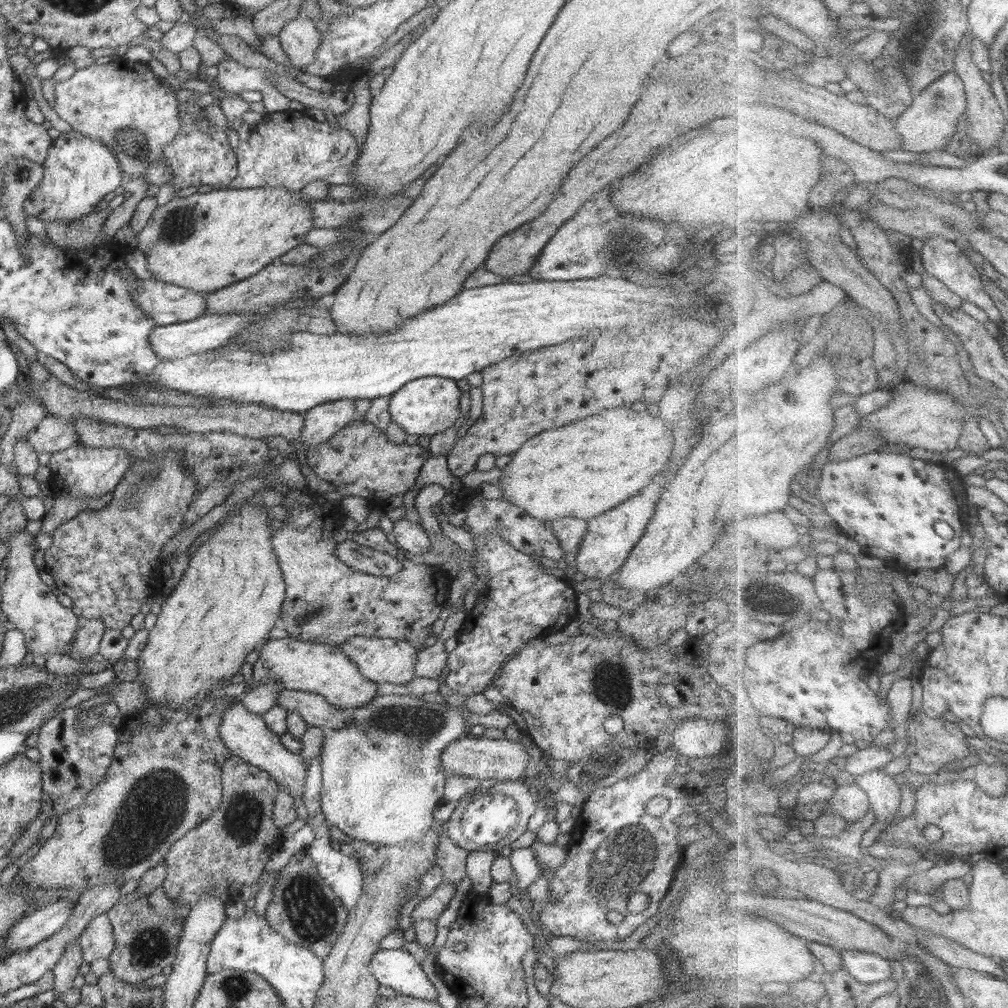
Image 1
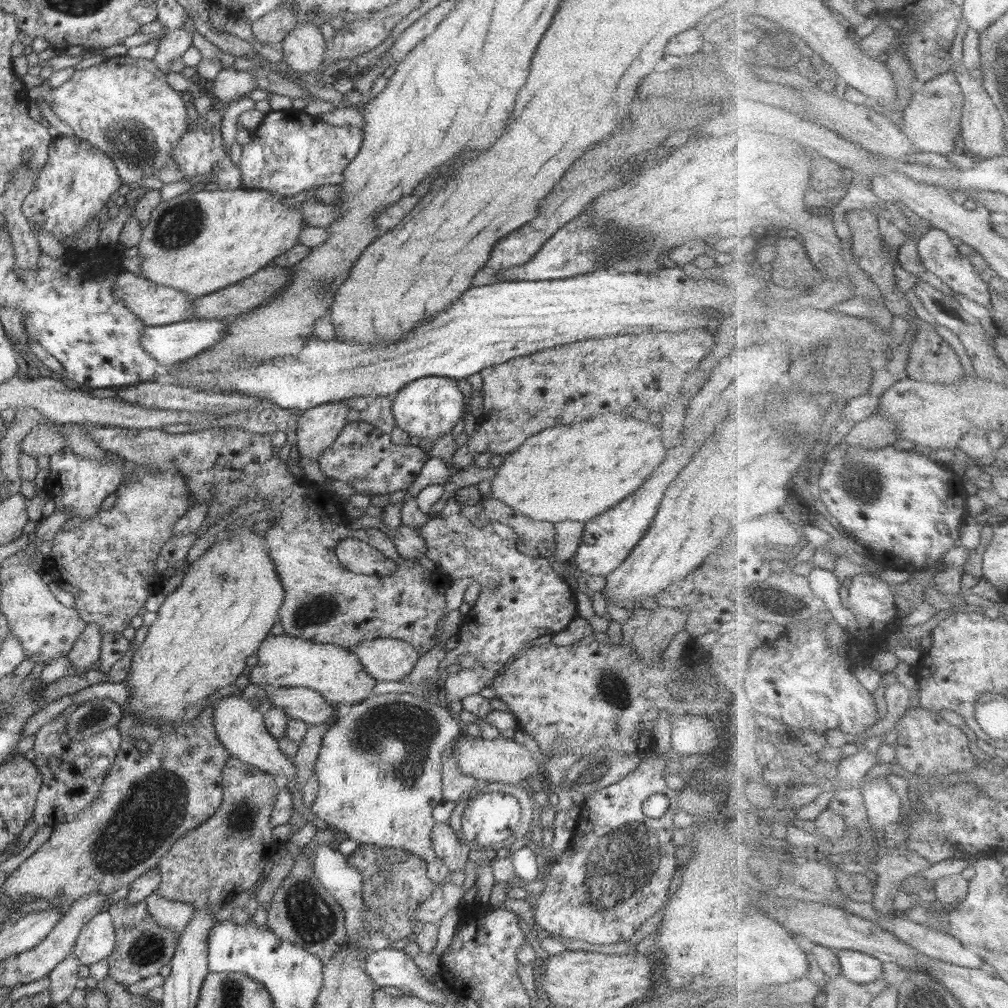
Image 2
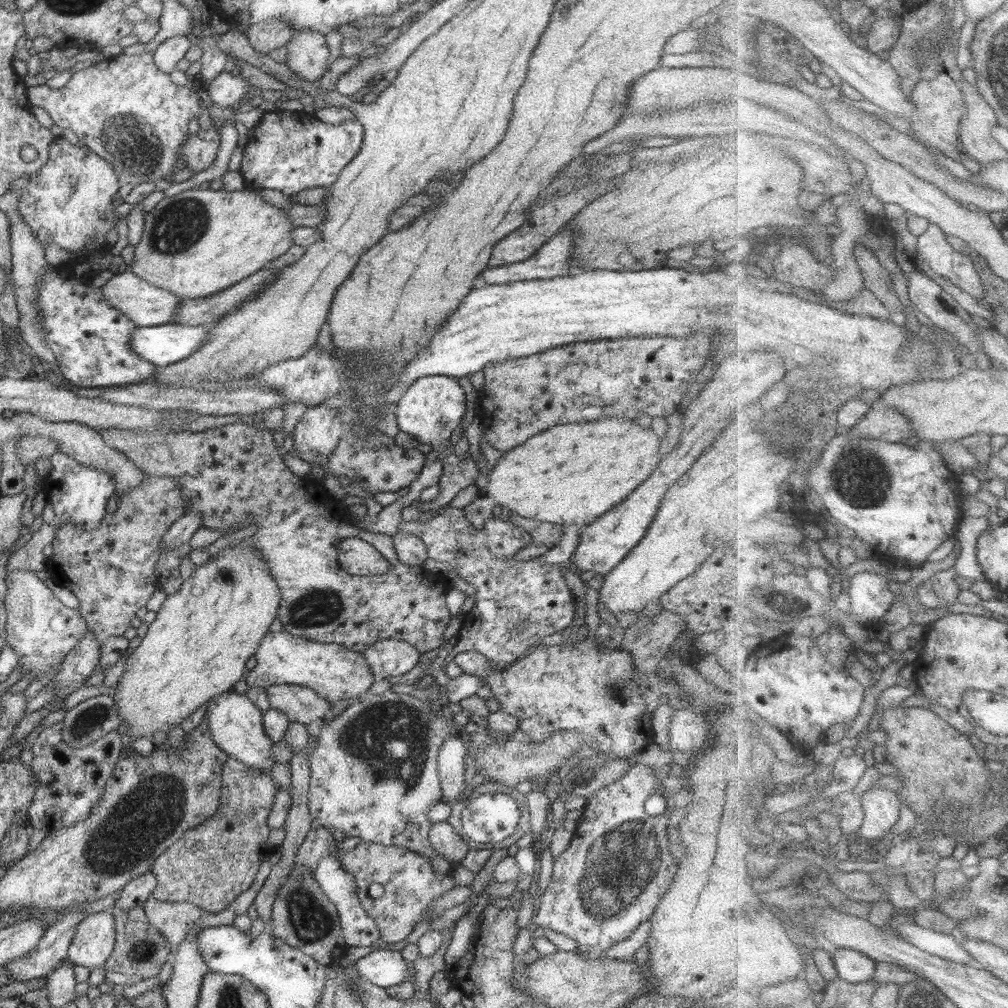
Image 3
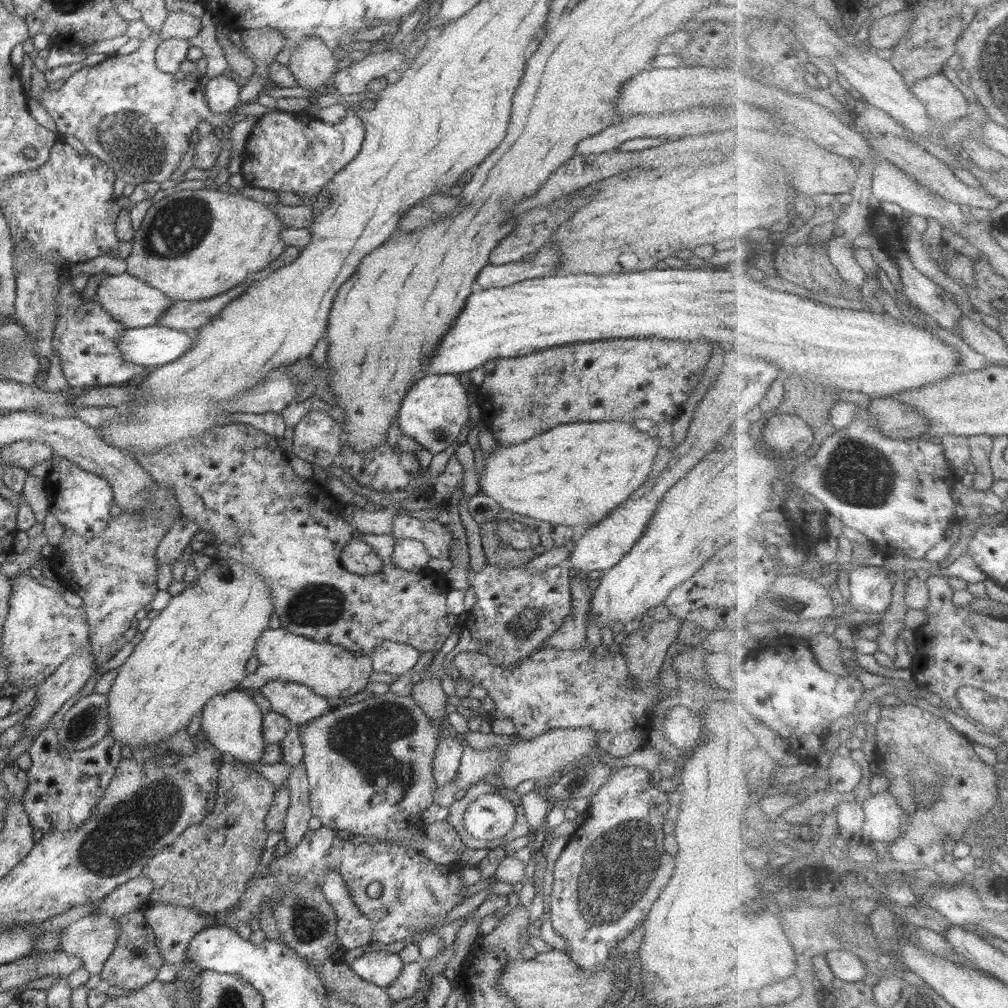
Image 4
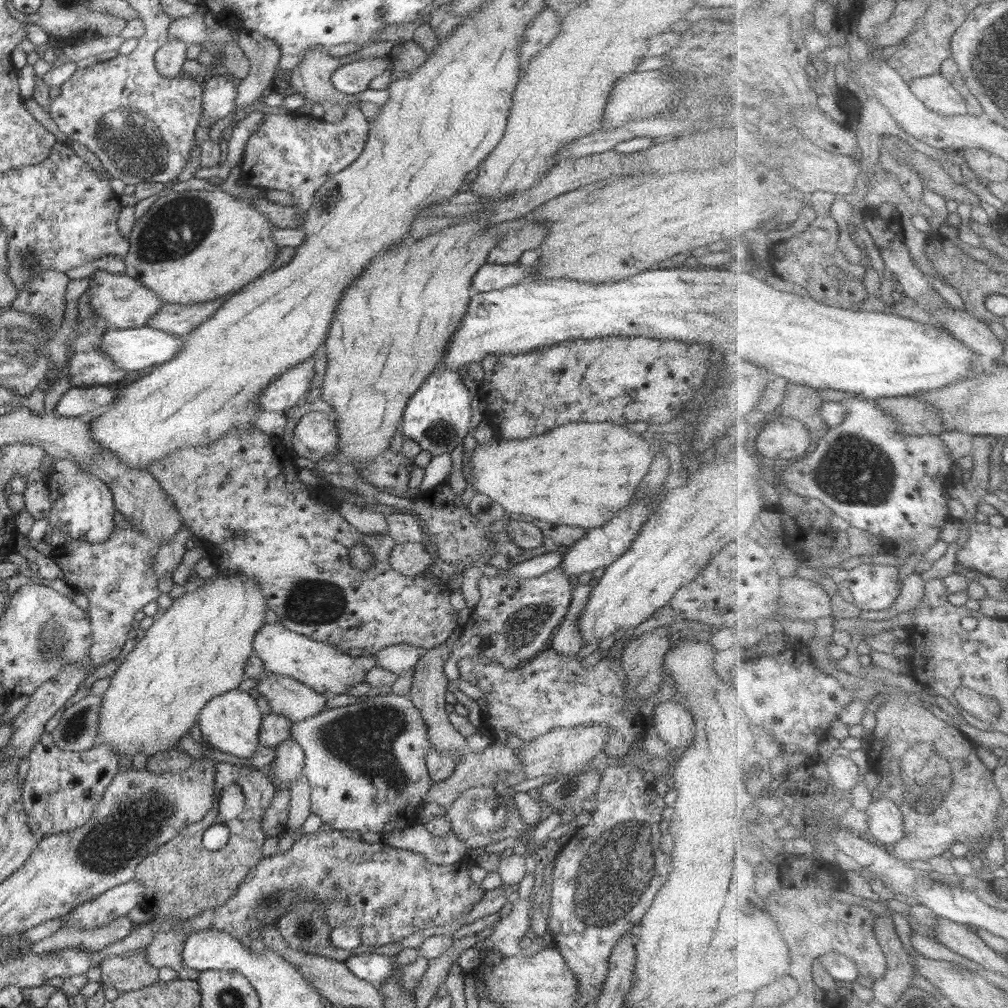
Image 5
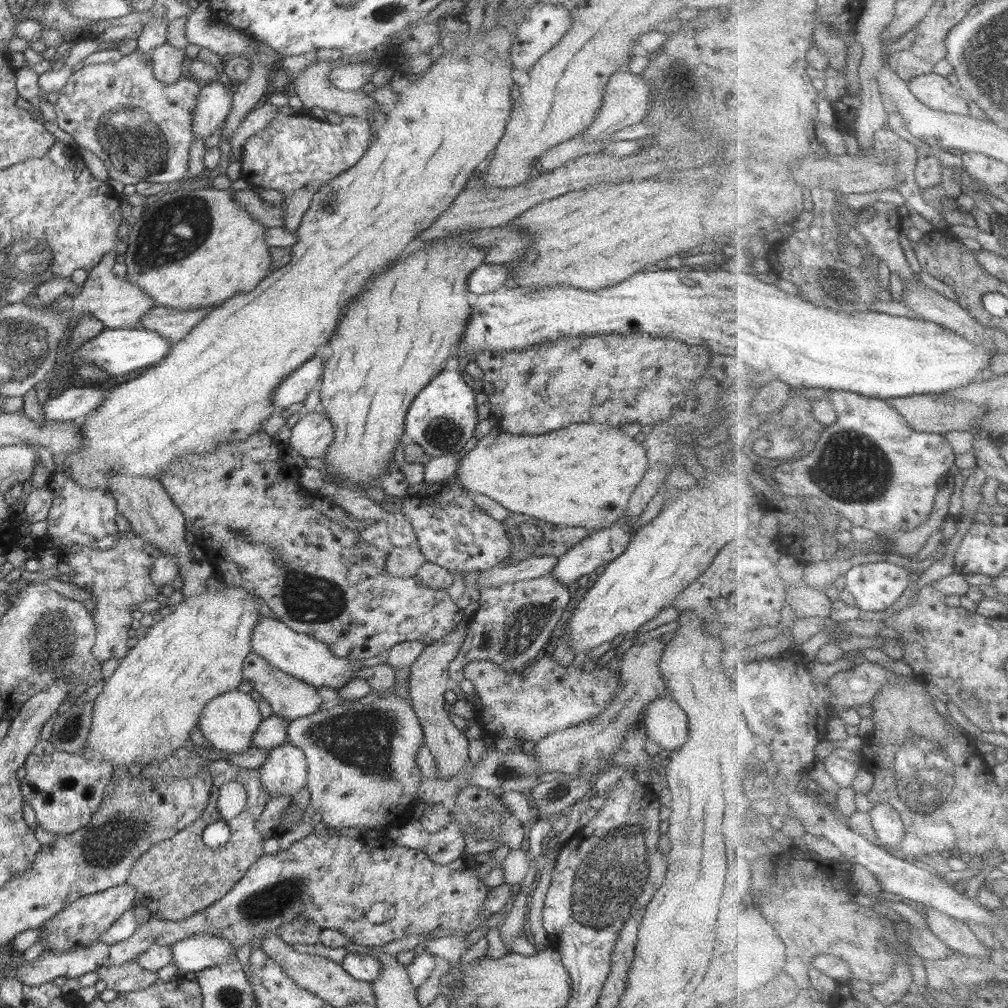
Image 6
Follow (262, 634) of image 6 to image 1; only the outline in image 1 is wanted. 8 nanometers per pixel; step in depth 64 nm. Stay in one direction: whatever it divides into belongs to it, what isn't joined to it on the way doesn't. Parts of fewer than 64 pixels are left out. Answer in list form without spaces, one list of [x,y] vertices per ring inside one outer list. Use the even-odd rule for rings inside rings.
[[[287,637],[270,639],[258,651],[256,662],[247,669],[249,680],[264,681],[268,677],[274,677],[278,683],[282,683],[284,689],[320,694],[330,704],[342,709],[362,708],[377,696],[378,685],[360,674],[358,666],[337,646]]]

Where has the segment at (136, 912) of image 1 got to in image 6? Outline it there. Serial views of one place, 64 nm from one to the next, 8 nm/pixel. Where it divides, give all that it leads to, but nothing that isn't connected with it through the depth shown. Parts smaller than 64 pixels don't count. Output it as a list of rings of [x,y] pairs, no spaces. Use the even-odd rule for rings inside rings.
[[[136,959],[122,964],[99,966],[95,970],[106,988],[116,993],[129,993],[142,990],[158,980],[157,971],[146,970]]]

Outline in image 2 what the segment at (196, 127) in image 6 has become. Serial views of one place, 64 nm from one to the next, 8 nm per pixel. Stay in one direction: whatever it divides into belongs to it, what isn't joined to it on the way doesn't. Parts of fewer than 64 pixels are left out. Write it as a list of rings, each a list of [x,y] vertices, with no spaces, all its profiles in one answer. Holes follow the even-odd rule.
[[[234,65],[220,69],[218,76],[209,83],[208,91],[213,95],[213,101],[225,106],[230,102],[240,100],[251,90],[256,90],[258,85],[254,81],[254,73],[240,71]]]

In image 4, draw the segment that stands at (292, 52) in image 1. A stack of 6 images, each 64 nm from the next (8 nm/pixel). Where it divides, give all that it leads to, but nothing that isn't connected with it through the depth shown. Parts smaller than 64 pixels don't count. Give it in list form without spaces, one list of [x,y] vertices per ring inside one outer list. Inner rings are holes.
[[[316,36],[302,39],[287,62],[300,86],[317,97],[318,88],[334,76],[337,65],[332,50]]]

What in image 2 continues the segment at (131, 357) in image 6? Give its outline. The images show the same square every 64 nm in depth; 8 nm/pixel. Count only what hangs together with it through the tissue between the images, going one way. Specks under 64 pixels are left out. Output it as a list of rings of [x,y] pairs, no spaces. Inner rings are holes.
[[[233,317],[224,320],[192,320],[171,323],[167,326],[148,326],[141,335],[141,346],[146,353],[160,365],[170,368],[177,363],[192,360],[200,352],[215,346],[226,335],[227,327],[231,326]]]

